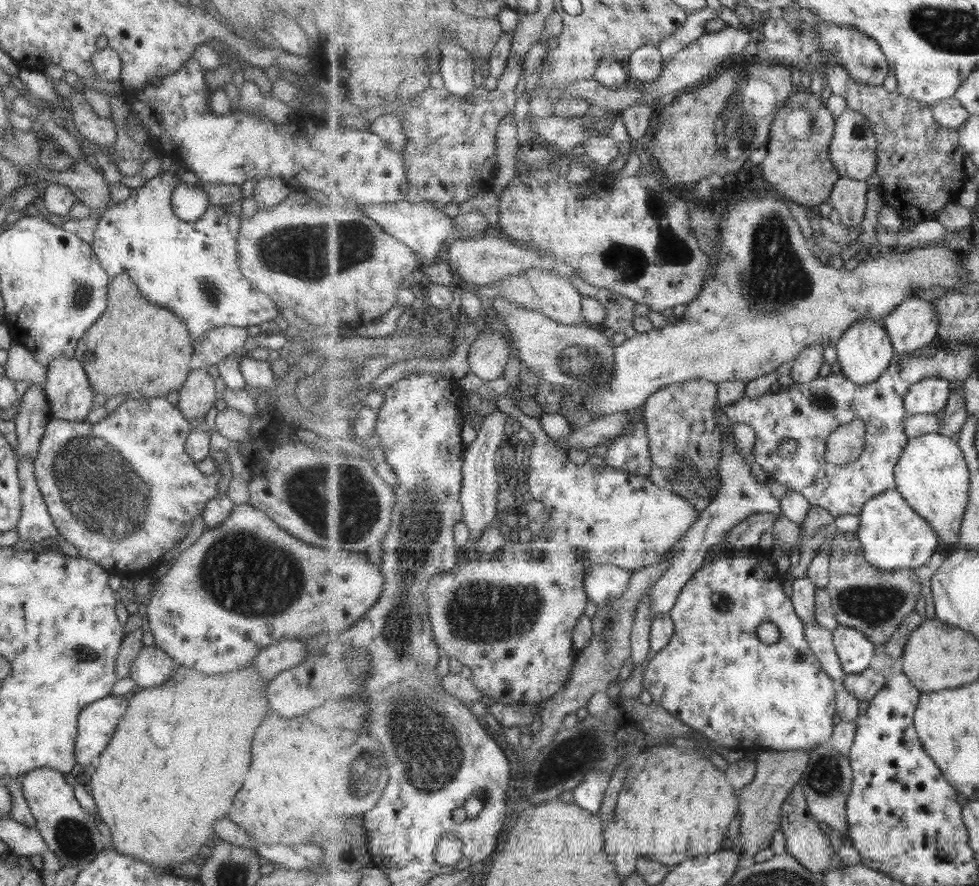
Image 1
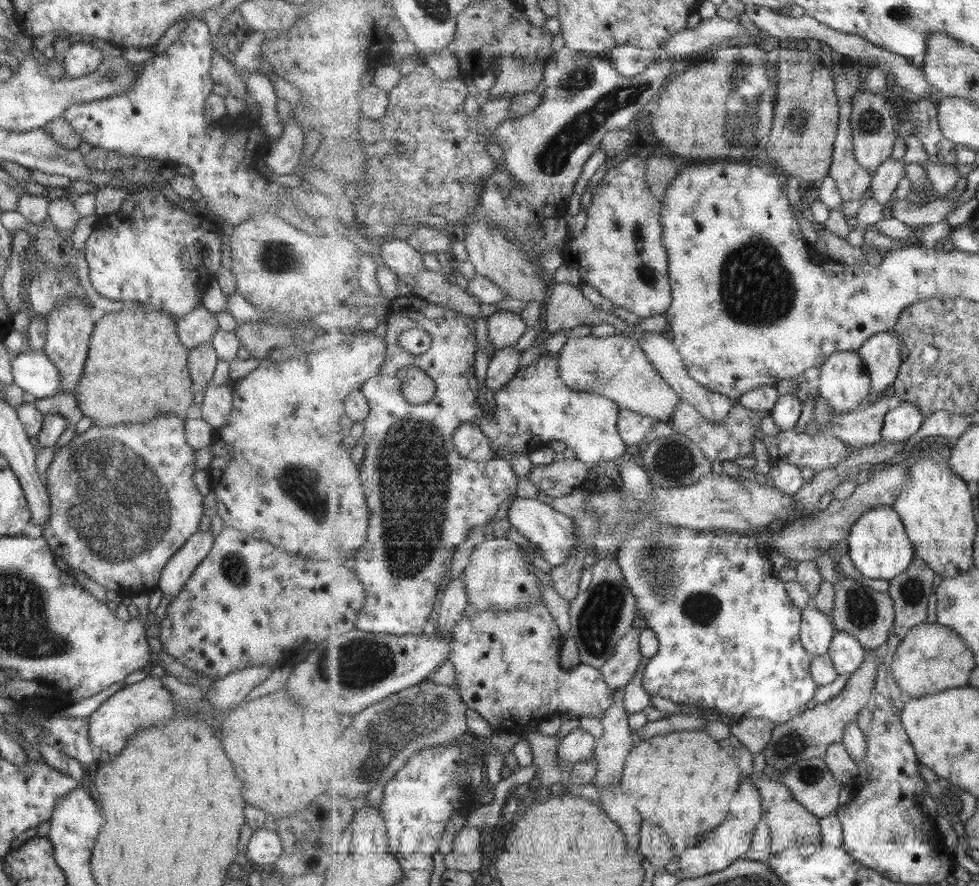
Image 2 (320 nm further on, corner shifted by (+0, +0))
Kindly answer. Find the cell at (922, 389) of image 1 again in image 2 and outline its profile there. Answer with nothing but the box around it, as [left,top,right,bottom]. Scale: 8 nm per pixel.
[882,402,926,442]

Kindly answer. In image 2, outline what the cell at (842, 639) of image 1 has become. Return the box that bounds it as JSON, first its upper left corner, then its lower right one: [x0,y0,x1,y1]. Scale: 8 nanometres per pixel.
[828,631,867,675]

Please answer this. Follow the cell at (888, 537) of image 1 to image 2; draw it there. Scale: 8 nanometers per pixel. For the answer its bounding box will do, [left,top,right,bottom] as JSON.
[847,506,917,581]

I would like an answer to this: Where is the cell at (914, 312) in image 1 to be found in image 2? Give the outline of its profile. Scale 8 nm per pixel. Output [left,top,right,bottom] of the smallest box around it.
[858,331,906,397]

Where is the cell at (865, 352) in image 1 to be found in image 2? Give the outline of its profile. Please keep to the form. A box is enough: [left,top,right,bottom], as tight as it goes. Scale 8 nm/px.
[818,351,873,412]

